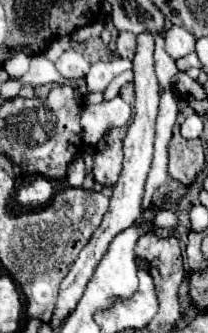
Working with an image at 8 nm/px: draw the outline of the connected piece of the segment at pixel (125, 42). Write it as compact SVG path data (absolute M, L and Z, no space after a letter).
M121 31L115 39L115 53L123 59L131 59L133 57L133 49L135 49L135 35L133 33L125 33Z

